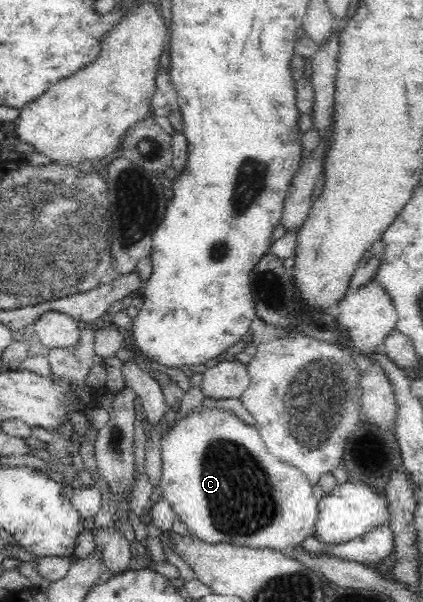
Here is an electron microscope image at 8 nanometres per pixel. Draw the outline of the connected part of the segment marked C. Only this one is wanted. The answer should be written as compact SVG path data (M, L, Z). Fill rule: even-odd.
M205 408L191 412L189 418L177 422L177 426L167 432L160 457L161 495L173 508L174 514L187 522L192 534L206 543L229 541L252 548L287 552L301 544L314 530L318 501L313 496L309 479L292 464L273 456L255 426L247 425L231 412Z

